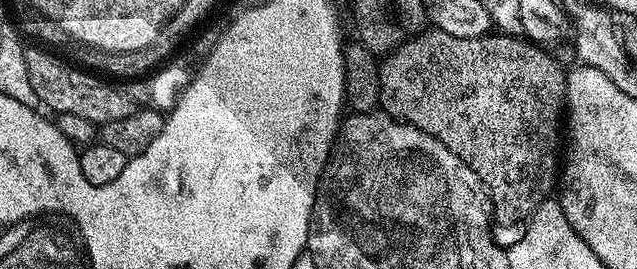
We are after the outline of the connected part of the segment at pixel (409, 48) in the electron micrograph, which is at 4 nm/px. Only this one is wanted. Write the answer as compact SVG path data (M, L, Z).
M436 28L426 29L424 32L407 40L397 50L392 50L390 54L384 55L380 63L378 72L379 92L381 93L380 109L388 114L390 118L395 118L399 122L405 122L409 126L419 128L427 132L427 136L435 136L445 145L475 176L479 179L482 186L485 187L489 201L491 203L491 218L498 227L513 226L524 223L530 214L536 212L538 206L554 193L555 187L559 182L559 158L557 162L557 149L563 146L563 115L566 113L565 105L565 80L567 77L566 67L561 67L555 59L552 58L548 49L542 48L521 36L512 34L502 34L500 32L490 32L481 38L456 38L447 32Z

